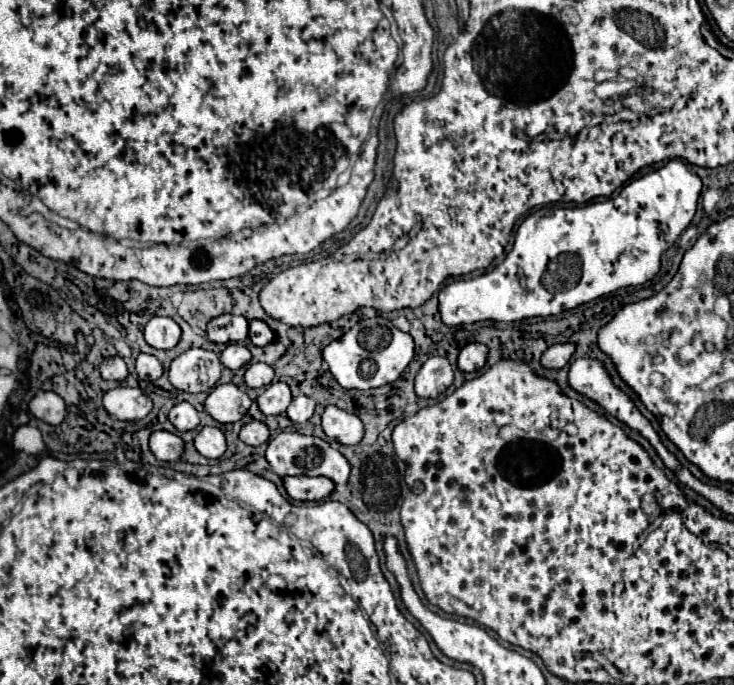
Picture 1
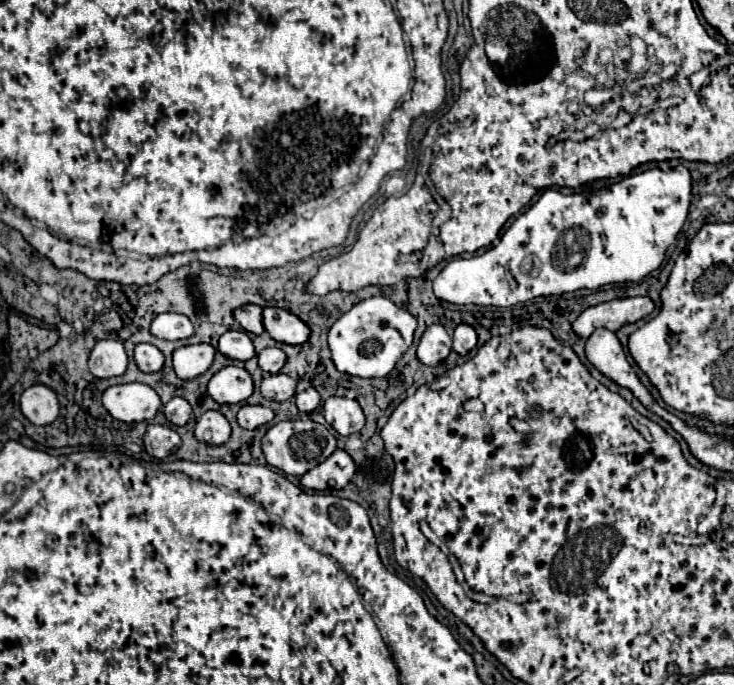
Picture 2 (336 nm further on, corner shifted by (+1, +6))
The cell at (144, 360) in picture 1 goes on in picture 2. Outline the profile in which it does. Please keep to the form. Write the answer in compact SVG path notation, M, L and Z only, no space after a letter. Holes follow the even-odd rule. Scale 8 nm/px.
M141 343L135 347L135 363L143 373L153 373L163 367L163 353L149 343Z

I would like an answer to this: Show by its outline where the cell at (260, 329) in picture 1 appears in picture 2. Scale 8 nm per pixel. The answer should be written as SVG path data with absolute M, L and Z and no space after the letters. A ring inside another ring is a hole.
M279 307L263 309L263 325L275 341L289 345L305 343L311 333L307 323L303 323L297 315L289 313L287 309L279 309Z

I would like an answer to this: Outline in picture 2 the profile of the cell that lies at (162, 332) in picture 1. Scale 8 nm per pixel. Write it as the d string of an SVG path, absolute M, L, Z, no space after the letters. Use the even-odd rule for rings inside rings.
M161 313L153 319L151 323L151 333L159 339L187 339L195 333L193 323L189 317L179 315L179 313Z

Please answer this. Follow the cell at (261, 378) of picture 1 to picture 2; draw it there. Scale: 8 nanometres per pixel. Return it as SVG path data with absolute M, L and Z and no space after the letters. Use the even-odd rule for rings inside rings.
M271 347L271 349L263 349L263 351L257 355L257 359L259 359L259 367L261 367L263 371L275 375L275 373L279 373L281 367L285 365L287 355L285 355L279 347Z

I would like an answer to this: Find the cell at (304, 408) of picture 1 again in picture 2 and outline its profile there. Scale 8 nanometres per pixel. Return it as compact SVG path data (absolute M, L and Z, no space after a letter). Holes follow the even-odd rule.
M313 387L305 389L305 391L299 393L295 399L297 399L297 407L299 407L301 413L311 413L311 411L315 411L315 409L319 407L319 403L321 403L321 395L319 395Z

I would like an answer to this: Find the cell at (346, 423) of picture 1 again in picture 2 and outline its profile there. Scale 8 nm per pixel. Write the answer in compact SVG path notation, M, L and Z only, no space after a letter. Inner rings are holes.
M329 397L323 403L323 415L339 435L353 435L365 425L365 415L359 403L347 397Z

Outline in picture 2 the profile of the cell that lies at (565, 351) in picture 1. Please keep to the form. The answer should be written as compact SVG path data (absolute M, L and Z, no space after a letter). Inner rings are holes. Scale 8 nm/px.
M627 297L599 303L585 309L573 323L573 331L579 337L589 337L597 327L617 331L625 323L635 323L653 313L655 303L651 297Z

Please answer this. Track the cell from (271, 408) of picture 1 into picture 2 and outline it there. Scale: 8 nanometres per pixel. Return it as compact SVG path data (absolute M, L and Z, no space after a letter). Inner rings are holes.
M275 373L275 375L267 375L261 383L261 393L265 399L271 401L285 401L291 399L295 395L295 385L297 381L291 379L285 373Z

